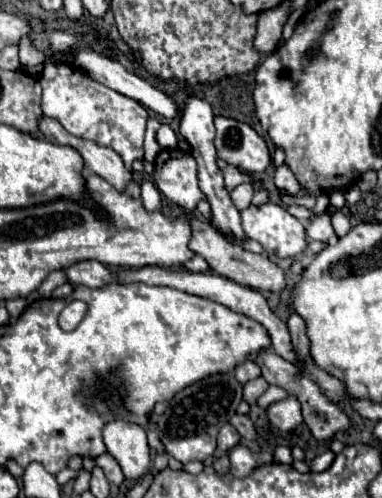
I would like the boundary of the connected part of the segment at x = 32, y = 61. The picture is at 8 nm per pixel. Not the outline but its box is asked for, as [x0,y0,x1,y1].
[20,43,50,67]

